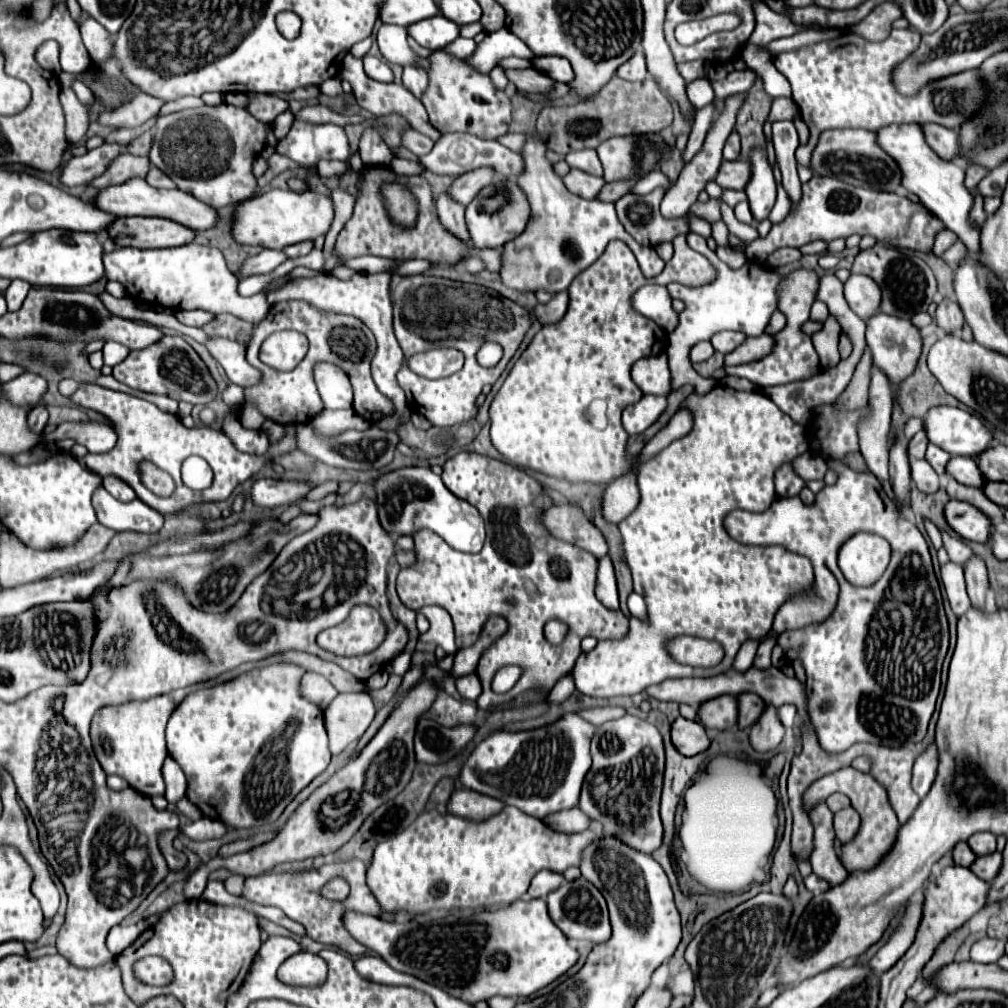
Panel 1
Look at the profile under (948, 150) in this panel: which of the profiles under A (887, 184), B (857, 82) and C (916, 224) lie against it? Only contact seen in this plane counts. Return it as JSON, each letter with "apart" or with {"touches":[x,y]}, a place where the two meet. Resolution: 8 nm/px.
{"A":"apart","B":{"touches":[939,123]},"C":"apart"}

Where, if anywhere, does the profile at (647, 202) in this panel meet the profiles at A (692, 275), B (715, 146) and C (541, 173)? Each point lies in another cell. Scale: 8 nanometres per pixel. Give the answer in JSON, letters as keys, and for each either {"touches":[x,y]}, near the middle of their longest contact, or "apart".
{"A":{"touches":[678,235]},"B":{"touches":[664,215]},"C":{"touches":[626,231]}}

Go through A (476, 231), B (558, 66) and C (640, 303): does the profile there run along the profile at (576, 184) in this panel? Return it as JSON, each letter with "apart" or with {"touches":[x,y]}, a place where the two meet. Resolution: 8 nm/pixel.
{"A":"apart","B":"apart","C":"apart"}

